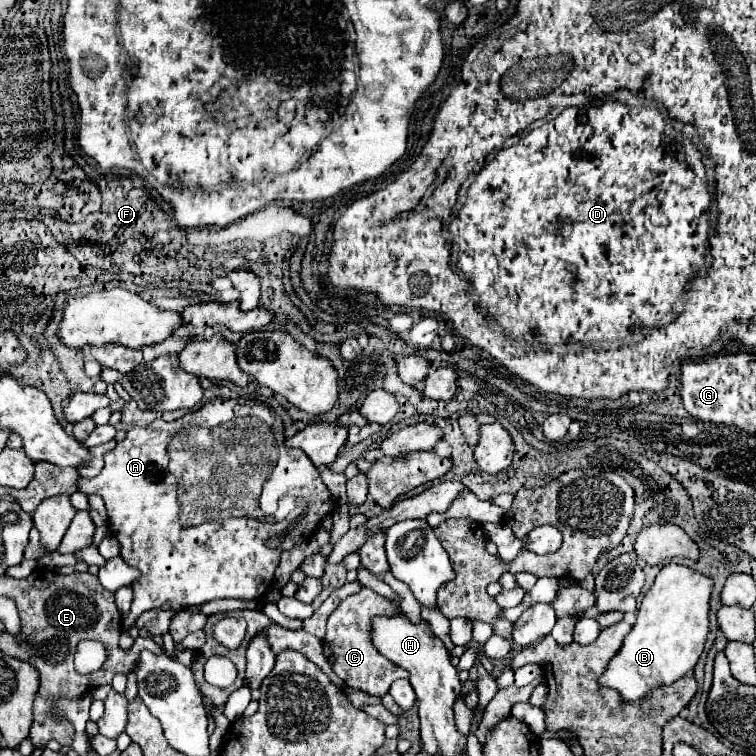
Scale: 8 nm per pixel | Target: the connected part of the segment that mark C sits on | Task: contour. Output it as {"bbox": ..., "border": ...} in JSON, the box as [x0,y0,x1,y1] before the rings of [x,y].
{"bbox":[324,587,408,697],"border":[[[362,587],[360,593],[344,599],[338,605],[338,609],[330,615],[328,631],[326,631],[326,639],[324,639],[324,653],[328,655],[330,665],[334,667],[336,675],[348,687],[366,691],[376,697],[384,697],[396,679],[408,677],[408,673],[404,669],[400,669],[400,667],[392,665],[388,659],[384,659],[372,643],[372,619],[378,615],[398,615],[398,613],[400,613],[398,605],[376,595],[372,589]]]}

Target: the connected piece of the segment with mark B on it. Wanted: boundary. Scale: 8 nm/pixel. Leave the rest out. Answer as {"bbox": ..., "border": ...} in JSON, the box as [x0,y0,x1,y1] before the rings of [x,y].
{"bbox":[598,563,714,701],"border":[[[666,563],[638,607],[638,621],[634,629],[598,679],[600,685],[620,691],[624,701],[636,701],[658,685],[670,685],[692,671],[710,631],[708,607],[712,587],[714,581],[708,575],[686,565]]]}

